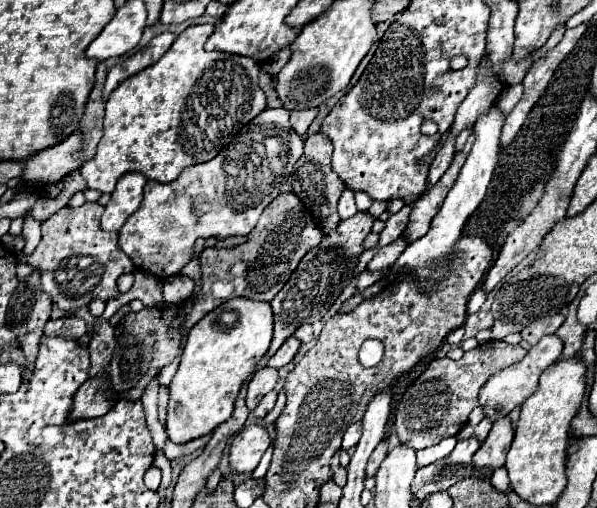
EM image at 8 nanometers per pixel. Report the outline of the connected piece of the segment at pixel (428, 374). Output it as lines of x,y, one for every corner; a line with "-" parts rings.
489,341
473,351
467,351
459,361
451,361
449,357
435,359
425,373
405,391
397,405
395,413
395,433
399,441
415,451
437,445
441,439
457,435
469,413
479,405
479,391
487,383
487,379
505,367
521,361
525,357
525,349
521,345
507,345
505,341

